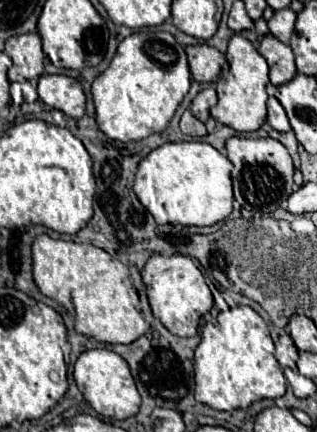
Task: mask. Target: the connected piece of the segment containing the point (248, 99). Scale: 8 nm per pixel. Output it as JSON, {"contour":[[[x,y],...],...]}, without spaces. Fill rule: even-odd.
{"contour":[[[234,35],[228,43],[228,51],[226,51],[226,59],[230,63],[230,77],[220,79],[216,83],[216,93],[218,93],[218,103],[210,109],[210,115],[236,129],[242,133],[248,131],[258,131],[262,127],[262,123],[266,121],[266,85],[268,85],[268,63],[266,59],[254,49],[254,45],[240,37]]]}

